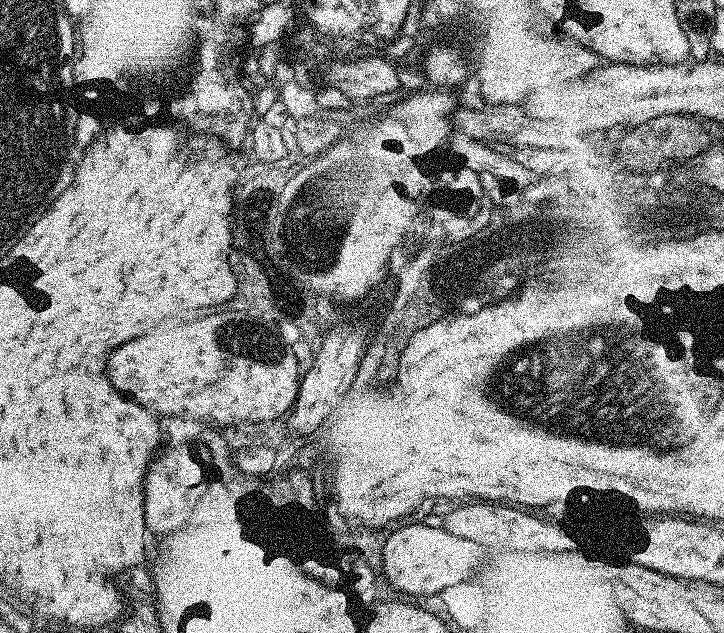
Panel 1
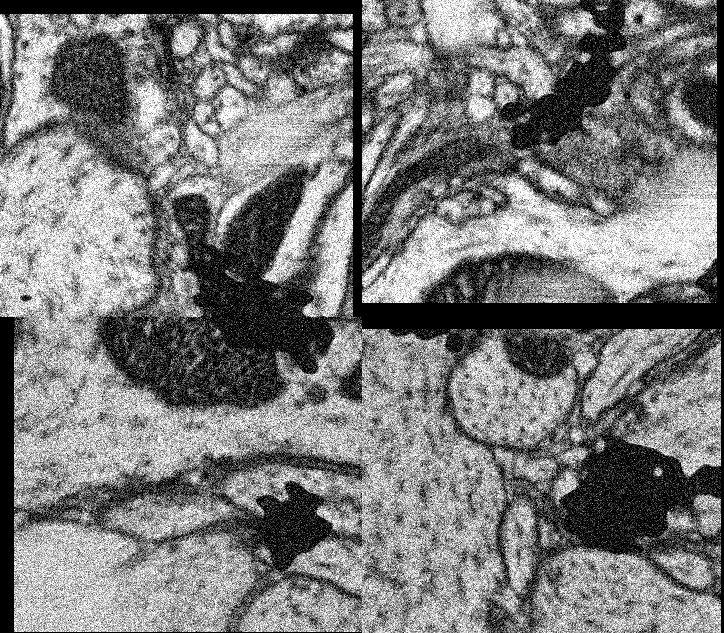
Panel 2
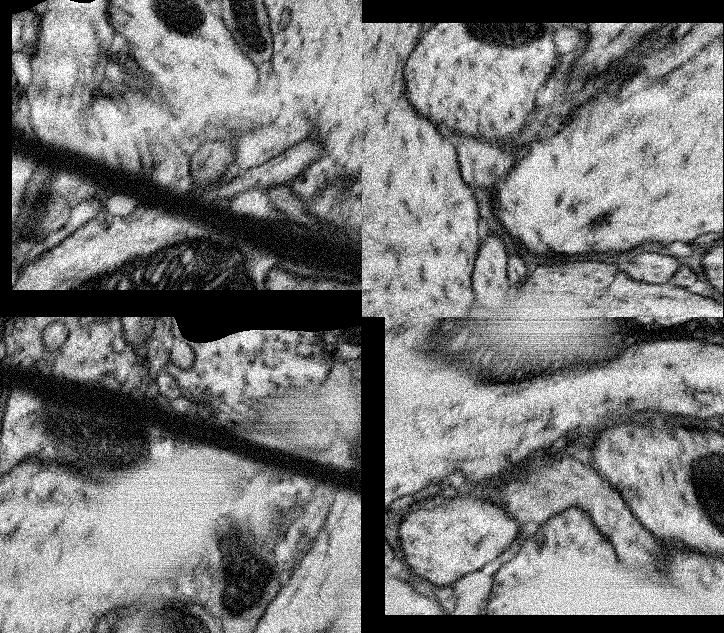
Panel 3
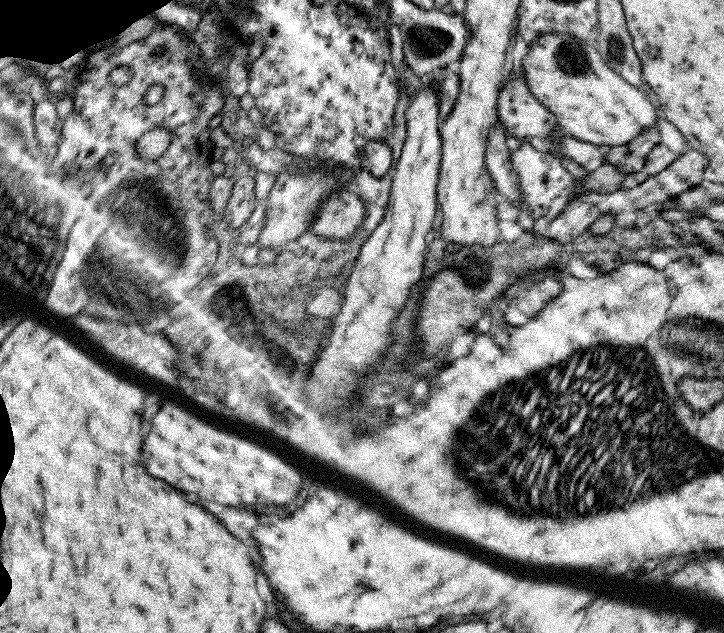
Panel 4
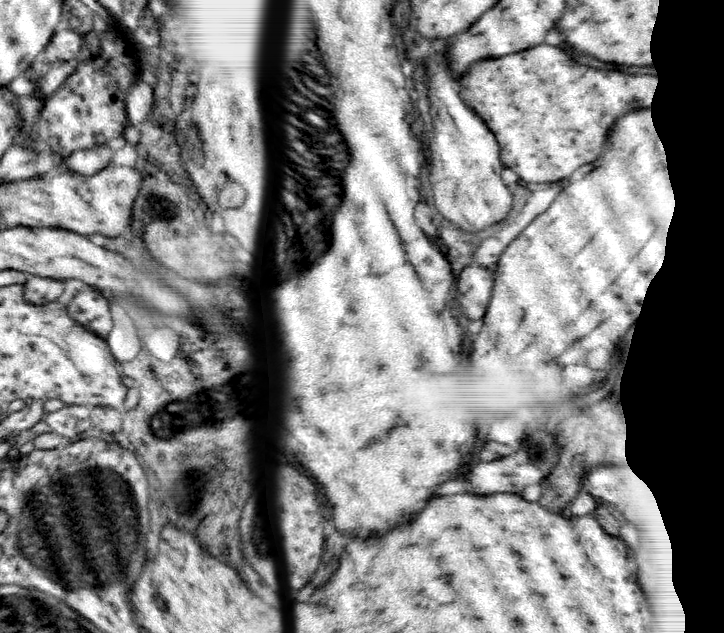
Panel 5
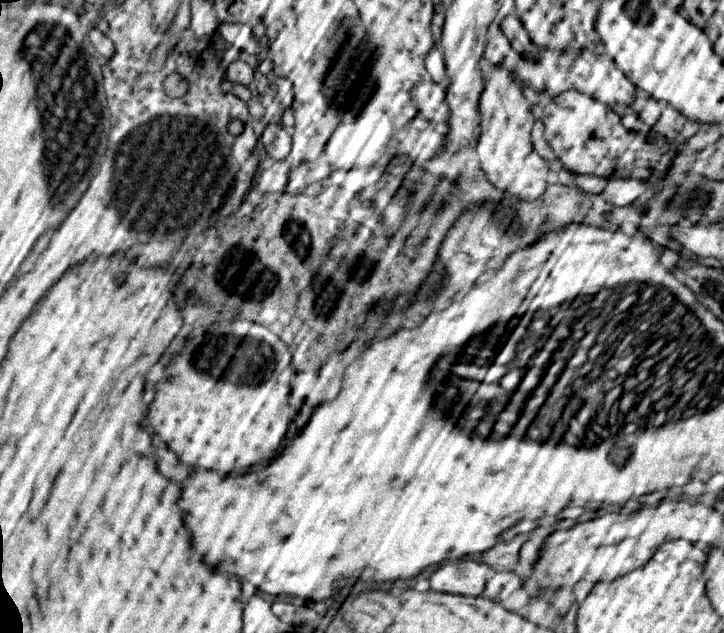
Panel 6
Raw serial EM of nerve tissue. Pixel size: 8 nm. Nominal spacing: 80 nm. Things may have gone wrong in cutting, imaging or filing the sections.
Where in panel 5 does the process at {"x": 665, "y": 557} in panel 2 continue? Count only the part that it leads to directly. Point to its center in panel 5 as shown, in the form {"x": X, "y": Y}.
{"x": 473, "y": 289}

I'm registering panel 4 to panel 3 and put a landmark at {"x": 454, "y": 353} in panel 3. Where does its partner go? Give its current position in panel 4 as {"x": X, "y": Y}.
{"x": 503, "y": 469}

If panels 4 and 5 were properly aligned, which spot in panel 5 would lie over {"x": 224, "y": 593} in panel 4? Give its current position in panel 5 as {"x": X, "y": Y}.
{"x": 414, "y": 539}

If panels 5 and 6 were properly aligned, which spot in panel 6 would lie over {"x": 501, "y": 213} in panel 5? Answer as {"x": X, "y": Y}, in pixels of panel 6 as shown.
{"x": 537, "y": 595}

